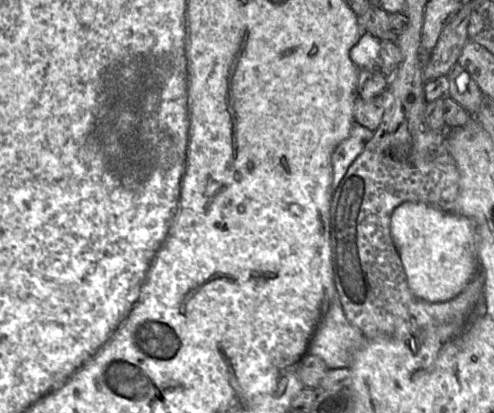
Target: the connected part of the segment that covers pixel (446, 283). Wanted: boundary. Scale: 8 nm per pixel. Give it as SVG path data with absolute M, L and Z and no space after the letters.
M407 201L395 208L391 215L390 236L399 253L409 288L420 299L433 303L449 301L459 295L477 273L475 226L465 216L425 203Z

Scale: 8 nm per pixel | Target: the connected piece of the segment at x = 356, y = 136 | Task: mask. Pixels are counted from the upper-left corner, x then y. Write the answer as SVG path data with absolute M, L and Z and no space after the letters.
M354 121L349 136L335 148L332 154L332 196L334 189L373 134L373 131Z

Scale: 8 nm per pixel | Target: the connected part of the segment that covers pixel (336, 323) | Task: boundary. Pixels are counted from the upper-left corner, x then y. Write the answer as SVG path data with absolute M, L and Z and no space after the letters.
M334 287L334 295L310 340L308 352L320 357L329 370L348 368L354 351L367 340L346 318Z

